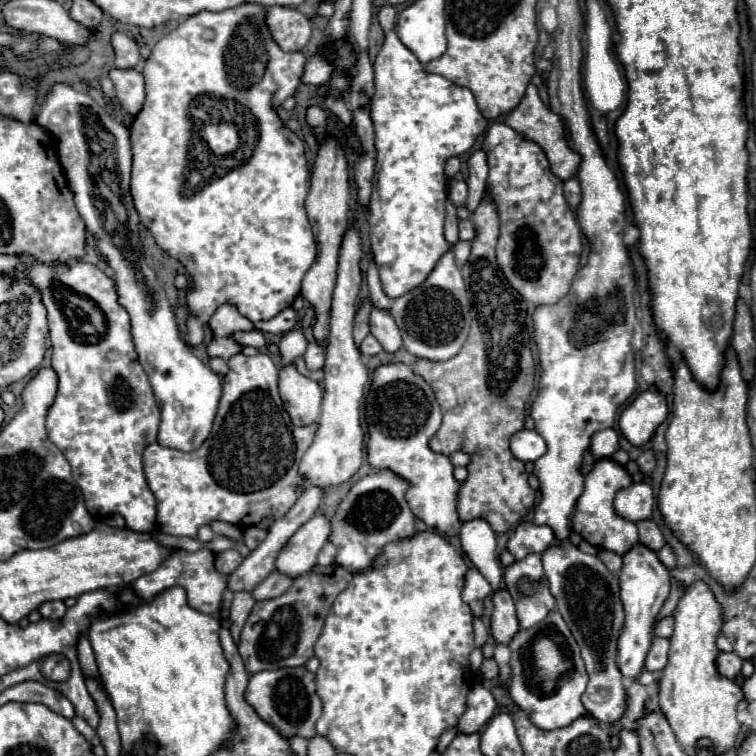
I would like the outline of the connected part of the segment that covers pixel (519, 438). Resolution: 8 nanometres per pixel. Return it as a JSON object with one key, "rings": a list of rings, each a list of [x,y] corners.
{"rings":[[[519,430],[511,436],[511,452],[521,462],[533,462],[547,450],[545,440],[535,430]]]}

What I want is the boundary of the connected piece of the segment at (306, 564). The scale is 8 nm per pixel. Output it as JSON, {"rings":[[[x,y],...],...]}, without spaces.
{"rings":[[[315,514],[279,550],[279,556],[275,558],[277,570],[293,578],[309,572],[317,562],[319,550],[329,542],[329,534],[331,520],[325,514]]]}

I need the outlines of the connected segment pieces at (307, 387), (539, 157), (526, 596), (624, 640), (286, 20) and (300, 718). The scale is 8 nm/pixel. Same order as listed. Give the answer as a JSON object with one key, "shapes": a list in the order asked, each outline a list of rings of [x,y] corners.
{"shapes":[[[[287,364],[279,370],[279,394],[295,426],[307,426],[319,420],[322,387],[297,372],[295,364]]],[[[493,124],[481,148],[489,162],[487,188],[501,220],[497,264],[525,300],[555,304],[569,292],[581,260],[581,228],[563,196],[563,180],[549,170],[545,152],[507,124]]],[[[529,554],[527,558],[507,566],[505,584],[513,596],[521,628],[535,626],[555,608],[555,598],[549,592],[541,568],[541,554]]],[[[635,544],[635,548],[623,554],[623,568],[619,570],[619,588],[621,602],[625,608],[625,624],[617,640],[617,666],[623,676],[637,678],[643,670],[643,662],[653,640],[653,624],[663,602],[669,596],[669,568],[657,558],[657,552],[651,552],[651,548],[643,548],[643,544]]],[[[267,8],[267,28],[285,52],[301,50],[311,38],[311,22],[295,8]]],[[[305,666],[299,668],[277,668],[277,670],[263,670],[249,678],[245,700],[255,708],[255,712],[271,724],[281,736],[315,736],[315,722],[321,716],[321,700],[315,694],[315,674],[309,672]]]]}

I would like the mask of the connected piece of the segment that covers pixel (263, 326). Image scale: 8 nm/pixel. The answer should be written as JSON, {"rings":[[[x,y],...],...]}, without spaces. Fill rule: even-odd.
{"rings":[[[285,308],[279,312],[275,318],[265,320],[265,322],[255,322],[255,328],[261,332],[271,332],[271,334],[285,334],[293,330],[297,324],[297,312],[293,308]]]}

